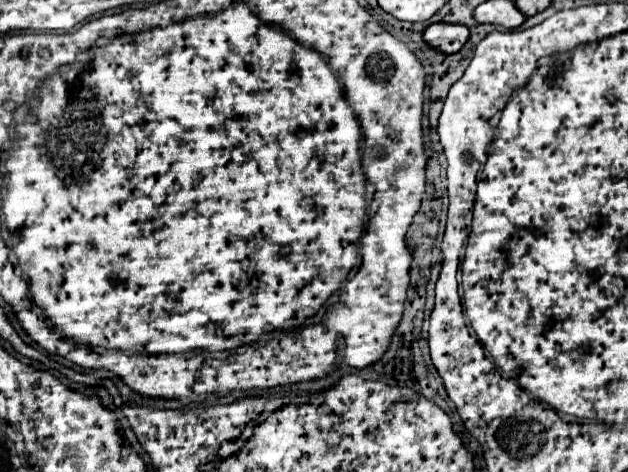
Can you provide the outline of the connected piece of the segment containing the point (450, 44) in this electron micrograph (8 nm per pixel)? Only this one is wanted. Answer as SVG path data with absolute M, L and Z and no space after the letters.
M434 23L424 31L424 41L444 53L456 53L470 39L470 29L462 23Z

